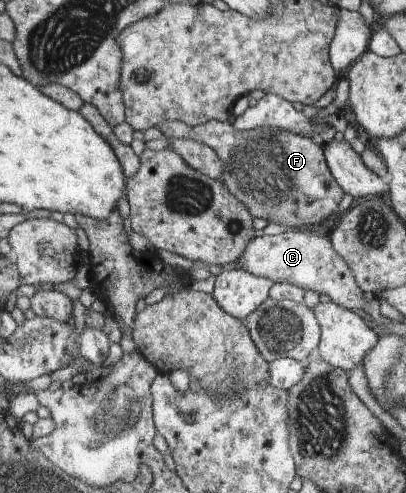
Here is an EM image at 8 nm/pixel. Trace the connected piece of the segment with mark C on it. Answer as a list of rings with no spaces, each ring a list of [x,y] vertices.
[[[296,229],[275,236],[264,234],[252,241],[245,253],[238,259],[242,269],[276,282],[288,282],[312,290],[325,293],[332,301],[353,311],[362,311],[366,305],[363,291],[358,287],[352,270],[336,251],[328,235]]]

